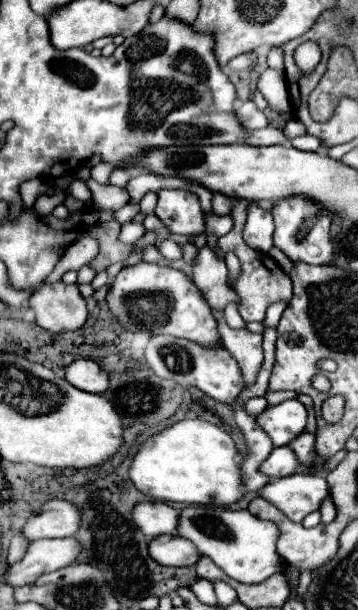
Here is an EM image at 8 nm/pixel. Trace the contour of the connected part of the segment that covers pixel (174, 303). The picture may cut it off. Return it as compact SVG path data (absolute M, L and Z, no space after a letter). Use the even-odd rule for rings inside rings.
M139 262L137 266L123 268L107 294L109 308L115 312L125 330L149 328L153 334L169 334L191 340L205 348L219 348L221 336L211 306L197 290L197 286L183 272L161 264Z

